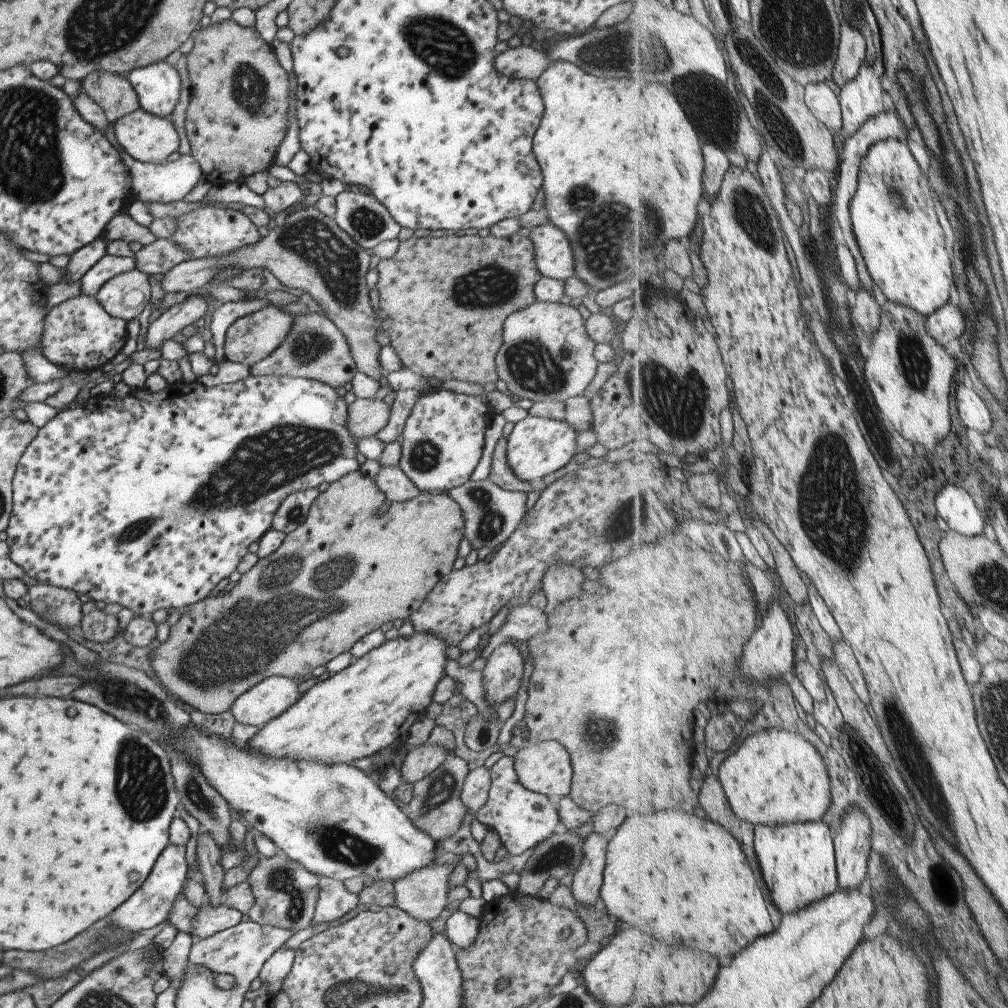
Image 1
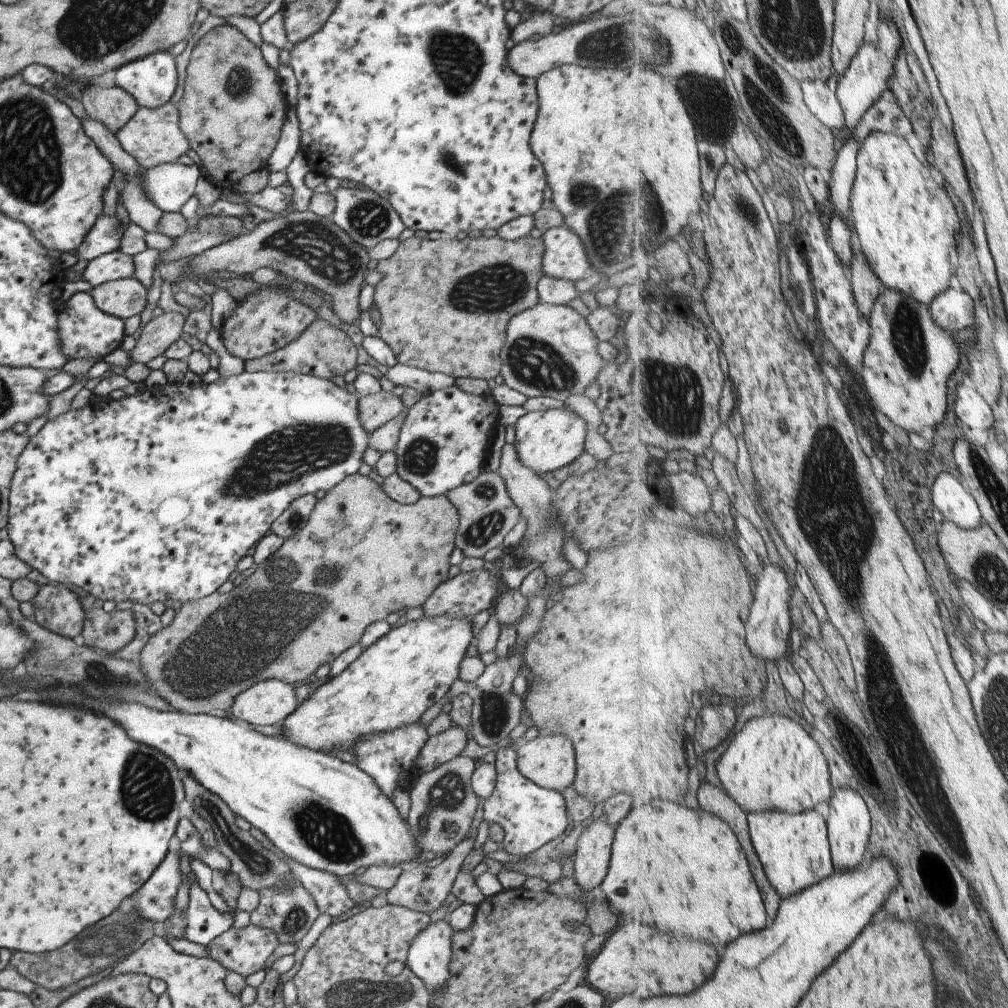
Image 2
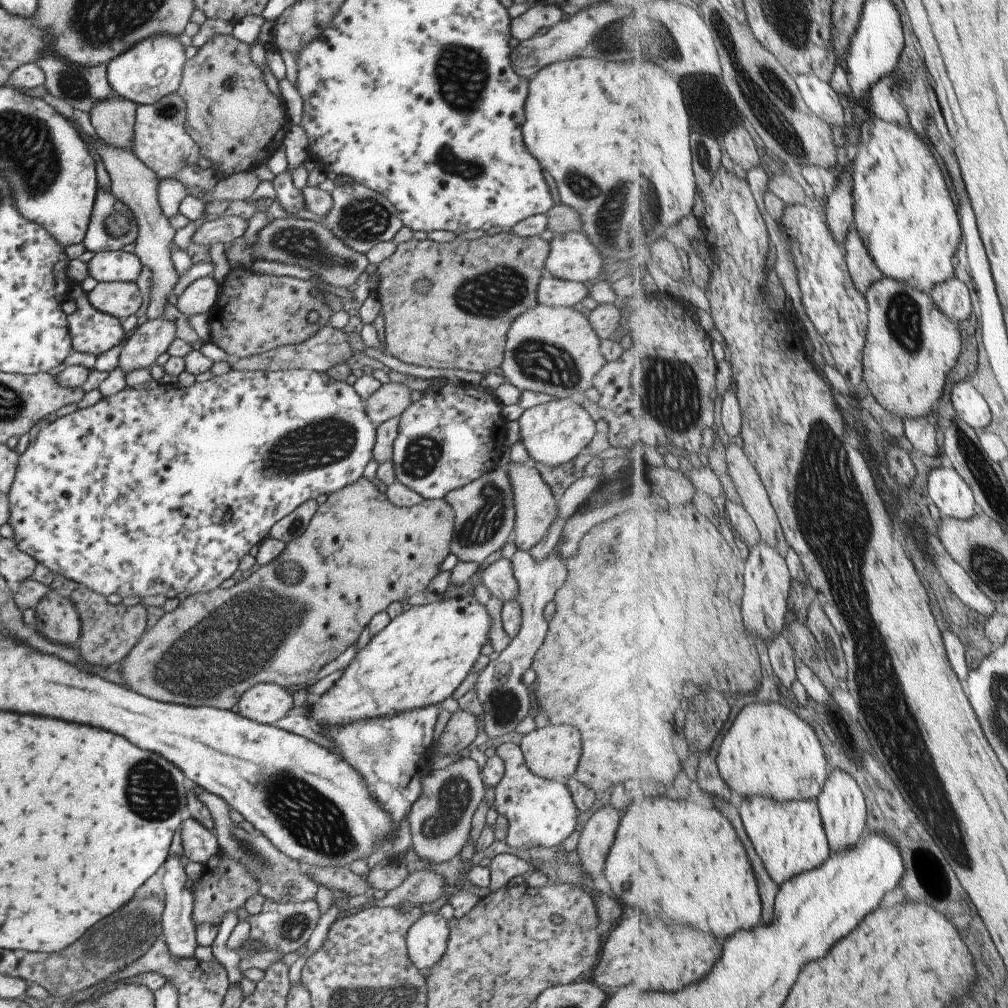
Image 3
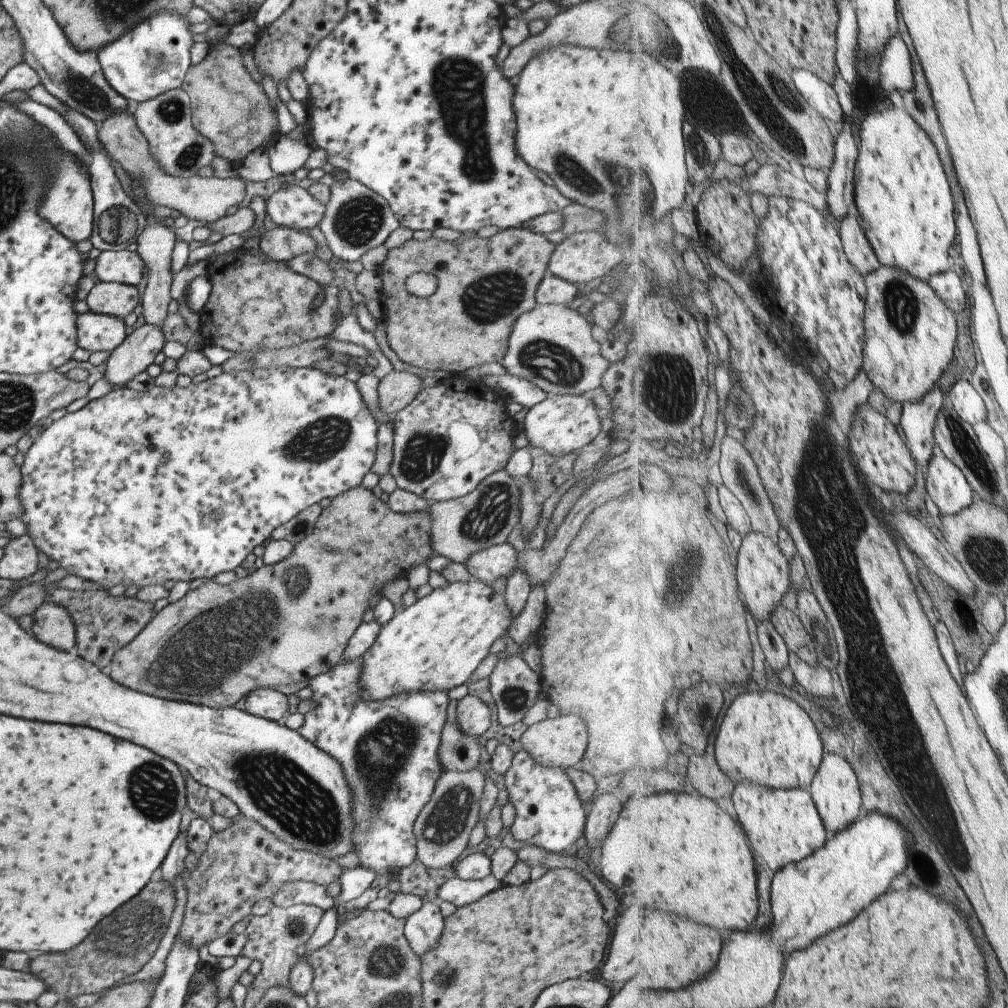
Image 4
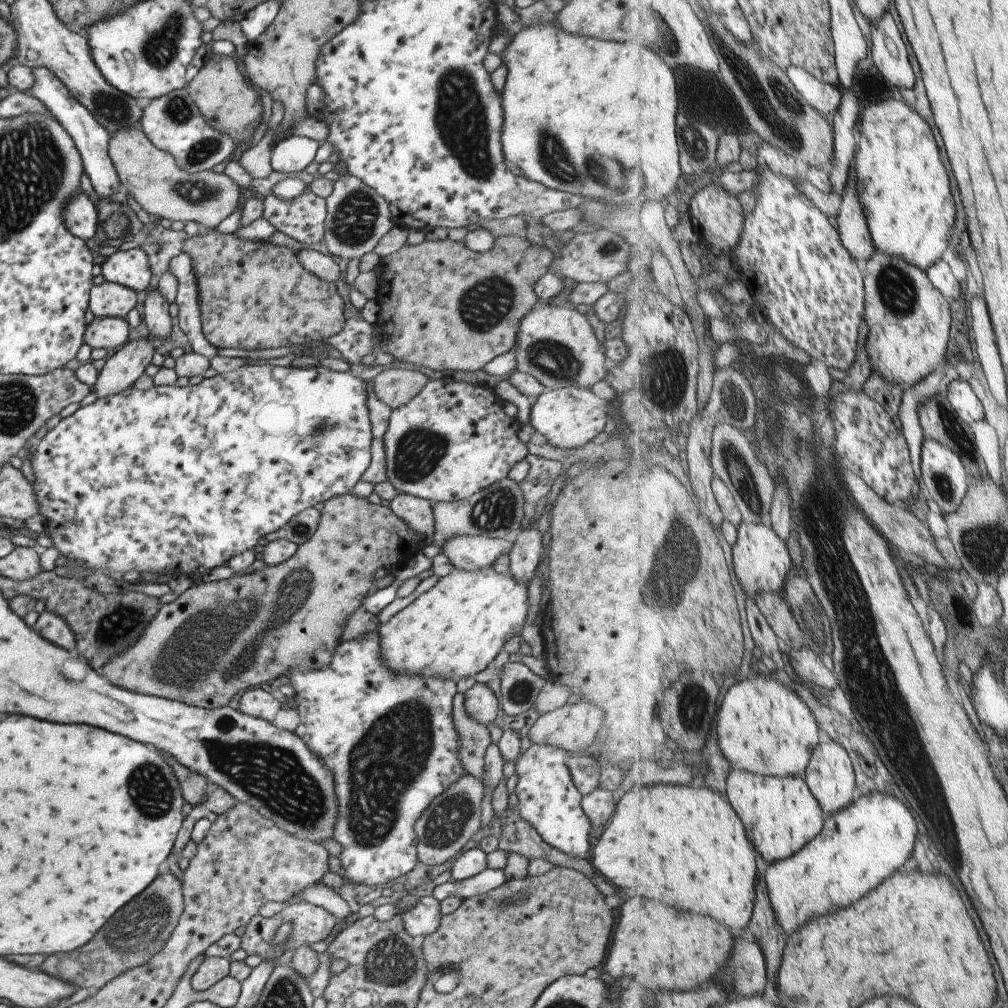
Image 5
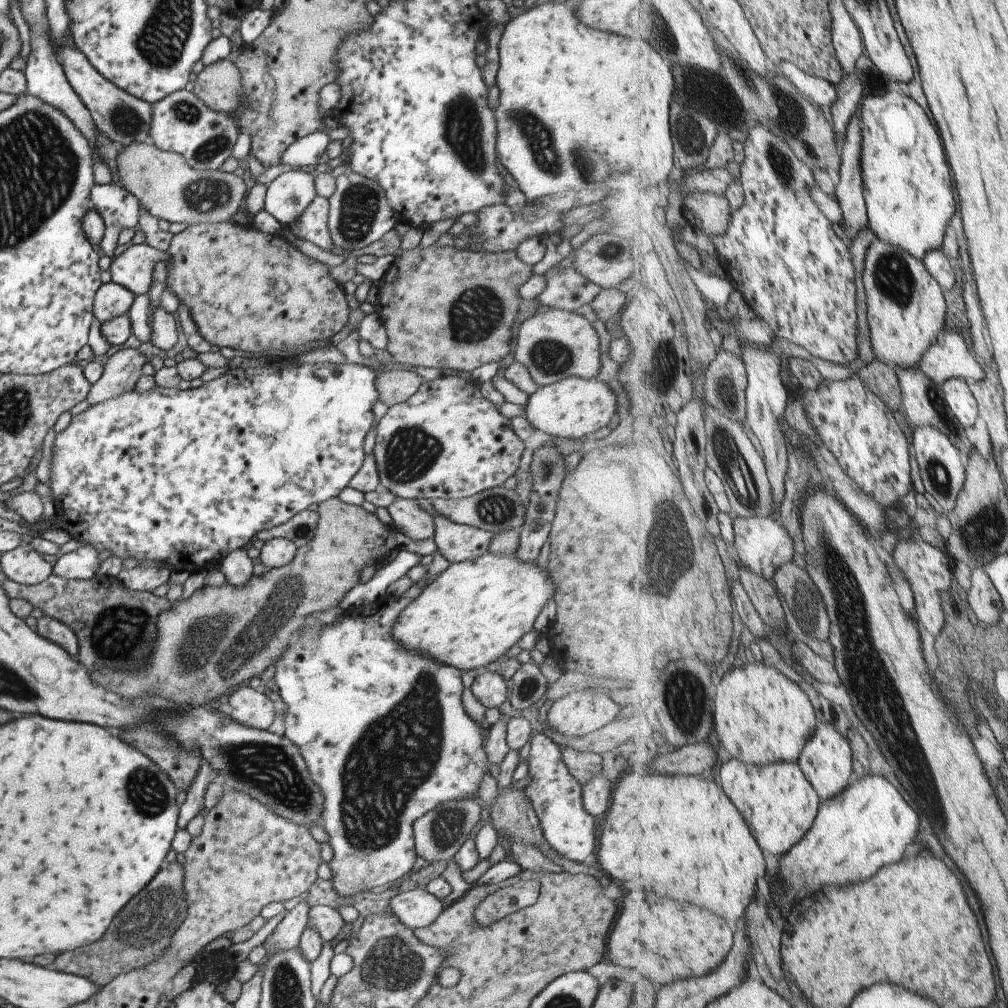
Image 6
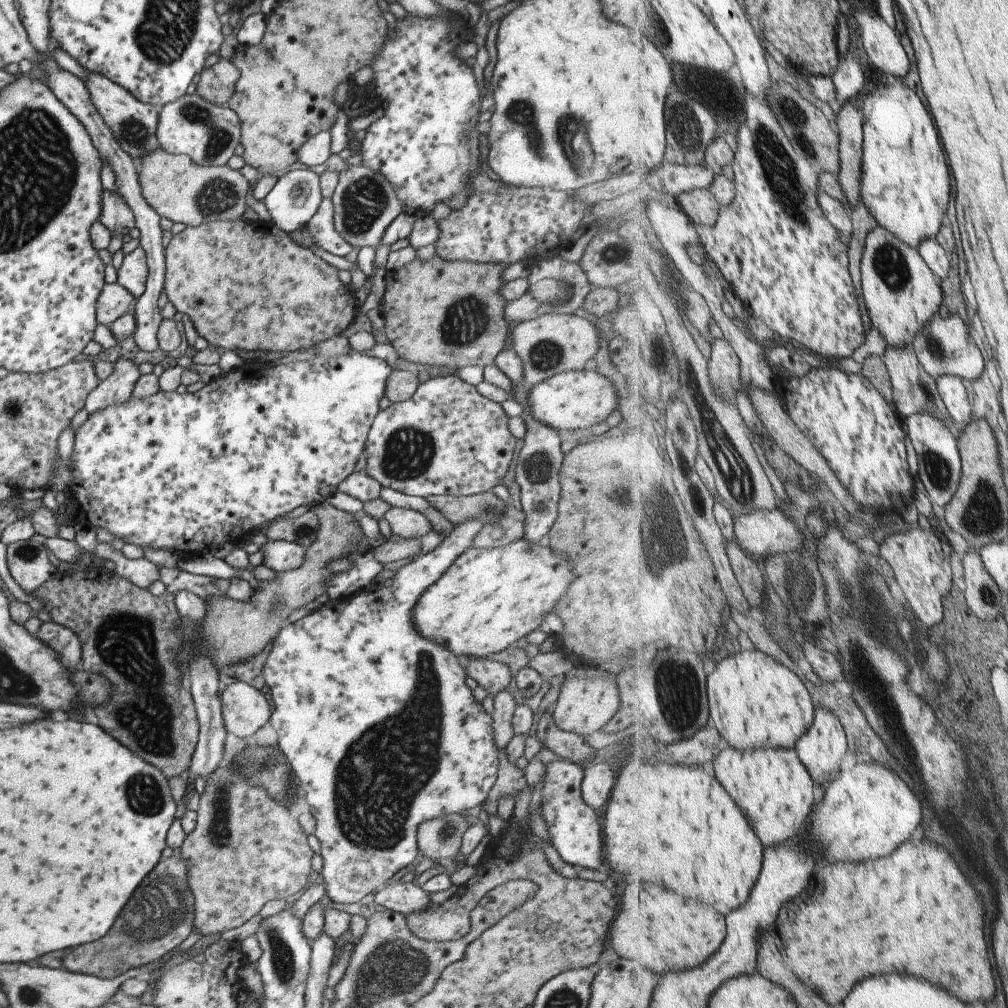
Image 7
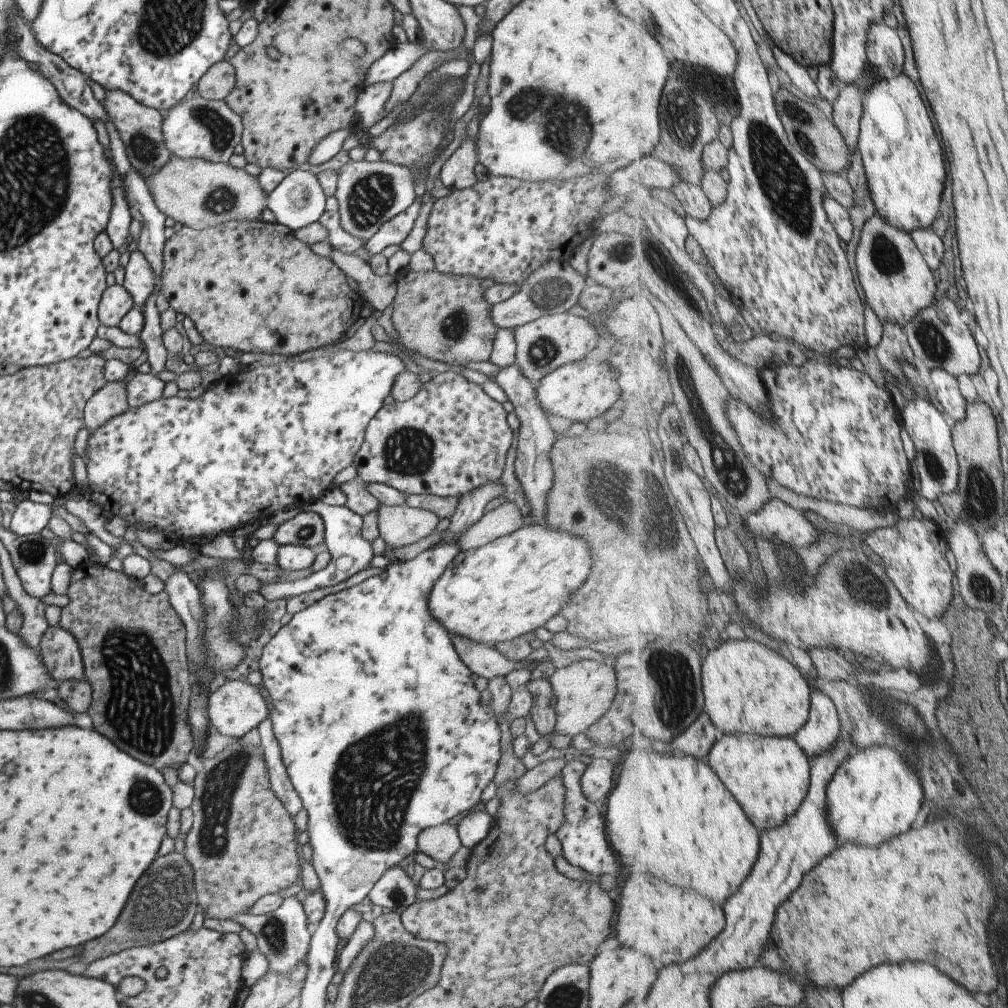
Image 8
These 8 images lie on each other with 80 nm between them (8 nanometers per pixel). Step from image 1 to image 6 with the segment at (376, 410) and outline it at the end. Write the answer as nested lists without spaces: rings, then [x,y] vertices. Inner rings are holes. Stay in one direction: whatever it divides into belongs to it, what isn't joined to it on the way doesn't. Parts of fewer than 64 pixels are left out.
[[[385,370],[376,374],[374,388],[377,398],[388,407],[409,400],[419,386],[421,377],[410,370]]]

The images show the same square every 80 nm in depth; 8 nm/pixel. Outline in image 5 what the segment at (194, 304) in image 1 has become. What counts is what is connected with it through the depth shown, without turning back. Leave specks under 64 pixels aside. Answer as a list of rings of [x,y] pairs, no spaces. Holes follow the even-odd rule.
[[[149,334],[127,341],[119,350],[113,352],[98,372],[93,390],[97,398],[112,395],[132,386],[138,376],[151,362],[153,345],[148,340]]]

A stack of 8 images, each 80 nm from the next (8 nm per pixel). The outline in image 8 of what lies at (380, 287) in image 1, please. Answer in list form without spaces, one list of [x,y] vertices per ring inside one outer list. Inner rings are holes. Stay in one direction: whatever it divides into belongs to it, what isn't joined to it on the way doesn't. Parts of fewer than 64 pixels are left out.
[[[407,267],[396,274],[395,280],[390,320],[405,353],[451,365],[488,360],[498,326],[490,315],[493,305],[483,296],[483,280],[471,275],[443,275],[435,268],[415,272]]]

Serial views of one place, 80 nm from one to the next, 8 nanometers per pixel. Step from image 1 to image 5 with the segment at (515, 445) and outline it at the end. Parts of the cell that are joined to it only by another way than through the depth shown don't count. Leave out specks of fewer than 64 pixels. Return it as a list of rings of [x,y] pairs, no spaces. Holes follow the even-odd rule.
[[[568,386],[554,391],[545,390],[531,401],[528,421],[534,430],[545,437],[547,444],[557,448],[577,448],[602,430],[614,426],[609,421],[606,402],[583,387]]]

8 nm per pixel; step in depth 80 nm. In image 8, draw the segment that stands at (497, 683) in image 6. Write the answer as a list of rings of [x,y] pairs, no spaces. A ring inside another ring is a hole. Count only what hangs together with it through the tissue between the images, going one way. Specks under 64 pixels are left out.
[[[451,637],[452,645],[456,650],[461,662],[467,667],[472,675],[485,679],[505,677],[513,669],[527,669],[532,671],[542,662],[519,660],[517,662],[508,661],[501,656],[494,647],[488,647],[479,643],[474,643],[469,639]]]

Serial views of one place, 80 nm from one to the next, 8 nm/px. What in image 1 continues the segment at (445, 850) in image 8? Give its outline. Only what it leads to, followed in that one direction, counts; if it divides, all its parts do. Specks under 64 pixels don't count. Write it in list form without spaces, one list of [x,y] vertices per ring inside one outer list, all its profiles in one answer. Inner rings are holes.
[[[449,755],[441,764],[437,765],[425,778],[413,783],[412,795],[403,809],[412,823],[426,832],[435,844],[453,834],[463,818],[464,806],[459,800],[459,793],[465,775],[469,772],[467,764],[459,757]]]

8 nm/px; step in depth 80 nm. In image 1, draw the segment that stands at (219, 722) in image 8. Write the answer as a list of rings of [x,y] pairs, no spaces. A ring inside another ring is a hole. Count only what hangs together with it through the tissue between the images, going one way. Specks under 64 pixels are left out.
[[[284,676],[265,677],[237,696],[231,703],[231,714],[241,724],[262,727],[299,698],[297,685]]]

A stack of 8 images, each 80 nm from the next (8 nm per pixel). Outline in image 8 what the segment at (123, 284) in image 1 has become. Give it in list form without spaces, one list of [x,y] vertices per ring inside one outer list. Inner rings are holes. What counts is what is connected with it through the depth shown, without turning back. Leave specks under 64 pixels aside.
[[[117,284],[106,286],[96,310],[98,323],[116,326],[133,303],[131,295],[122,286]]]

